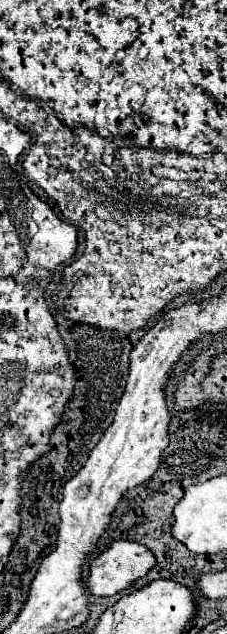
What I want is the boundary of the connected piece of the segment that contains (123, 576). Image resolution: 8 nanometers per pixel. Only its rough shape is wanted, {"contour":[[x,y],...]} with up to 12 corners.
{"contour":[[112,540],[90,562],[86,586],[112,596],[156,560],[146,546]]}

